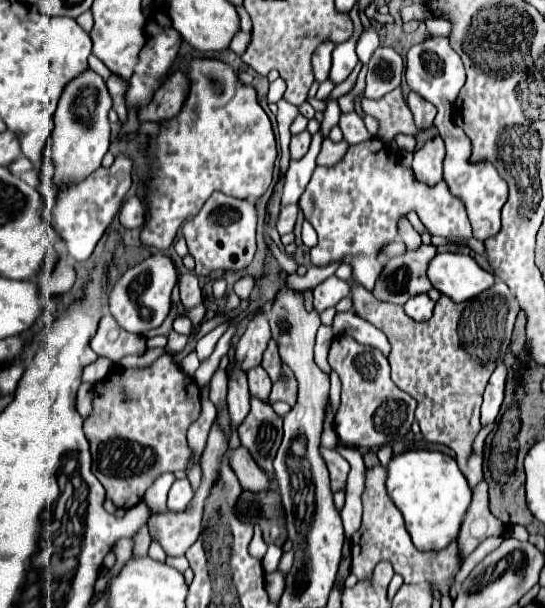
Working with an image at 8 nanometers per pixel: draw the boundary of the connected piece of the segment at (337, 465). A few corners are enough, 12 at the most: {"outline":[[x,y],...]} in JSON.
{"outline":[[322,447],[330,469],[332,491],[346,485],[350,463],[338,451]]}

